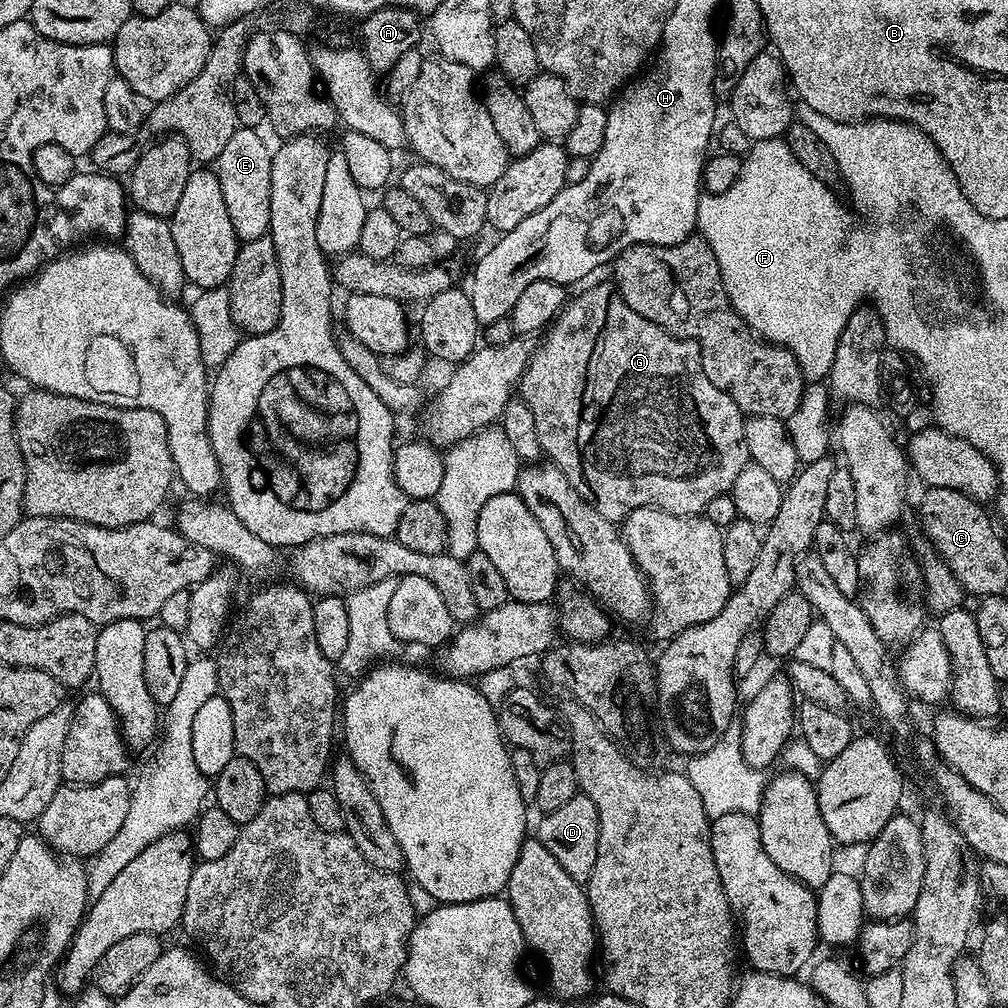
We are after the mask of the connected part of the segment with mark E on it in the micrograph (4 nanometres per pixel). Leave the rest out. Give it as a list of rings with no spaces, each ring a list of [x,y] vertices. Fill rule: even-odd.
[[[237,127],[220,157],[214,161],[214,171],[220,180],[222,198],[226,202],[226,214],[230,214],[230,226],[234,226],[234,234],[240,242],[269,235],[270,166],[273,149],[268,148],[260,134],[254,128]]]

